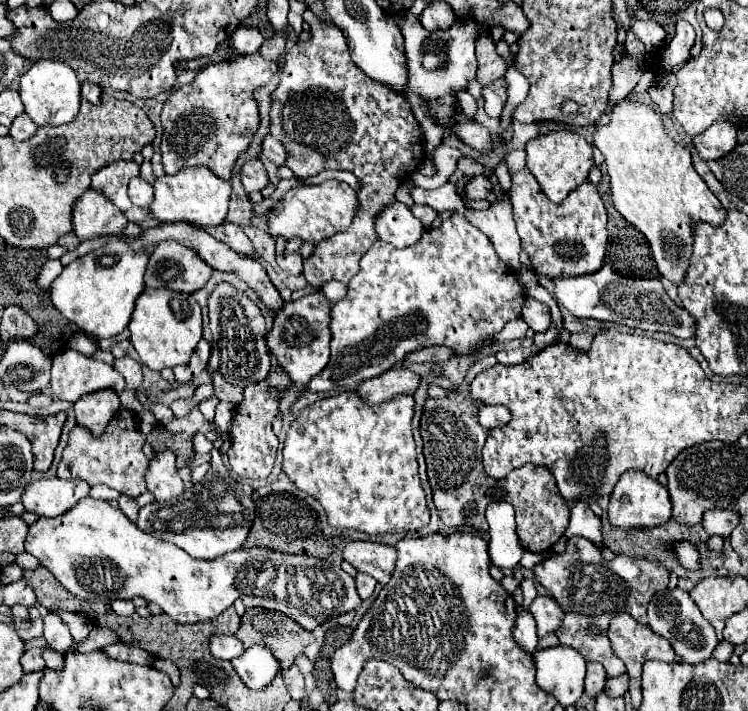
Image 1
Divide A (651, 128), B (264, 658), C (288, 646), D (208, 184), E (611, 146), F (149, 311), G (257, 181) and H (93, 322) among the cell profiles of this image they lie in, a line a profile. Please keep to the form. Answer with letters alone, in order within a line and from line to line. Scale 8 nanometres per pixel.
A E
B
C
D
F
G
H

